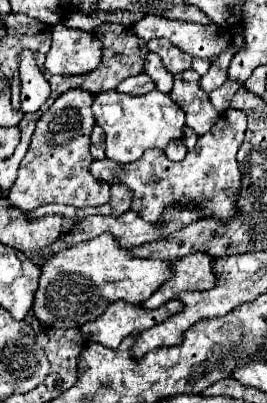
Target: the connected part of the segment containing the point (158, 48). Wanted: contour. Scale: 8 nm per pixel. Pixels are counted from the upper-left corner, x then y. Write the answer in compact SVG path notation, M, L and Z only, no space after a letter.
M152 39L152 41L148 41L148 49L162 59L164 67L166 67L172 75L190 69L192 55L180 51L178 47L174 47L172 43L168 43L168 39Z

